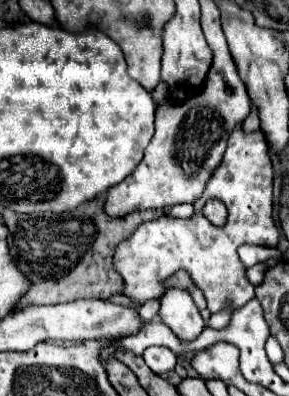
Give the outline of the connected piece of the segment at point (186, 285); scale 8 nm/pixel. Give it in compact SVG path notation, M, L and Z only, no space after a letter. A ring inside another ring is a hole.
M177 272L177 274L173 274L173 276L167 280L167 286L177 286L177 288L187 290L187 292L193 296L195 304L197 304L201 310L207 308L207 300L205 300L203 292L197 288L197 284L193 284L193 280L189 280L189 272Z

